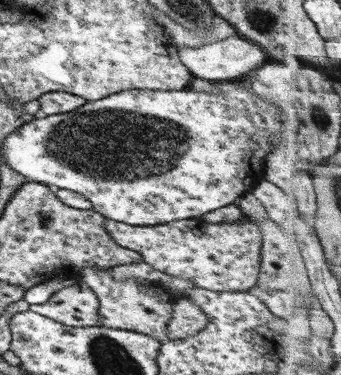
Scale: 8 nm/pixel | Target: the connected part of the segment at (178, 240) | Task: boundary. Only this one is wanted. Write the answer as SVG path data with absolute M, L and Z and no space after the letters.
M190 218L155 226L131 226L105 219L103 226L120 247L132 249L132 251L139 253L142 261L148 263L152 269L157 269L166 275L187 279L196 288L215 292L246 292L256 283L260 267L261 235L258 226L250 219L234 223L205 223L199 218Z

